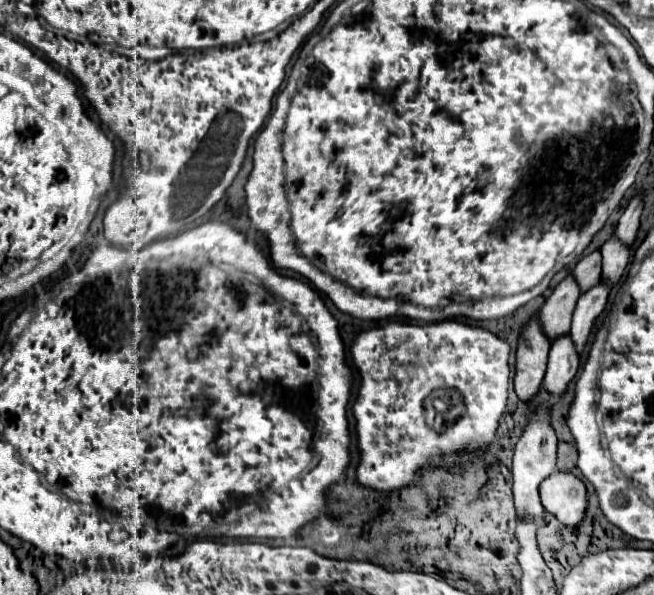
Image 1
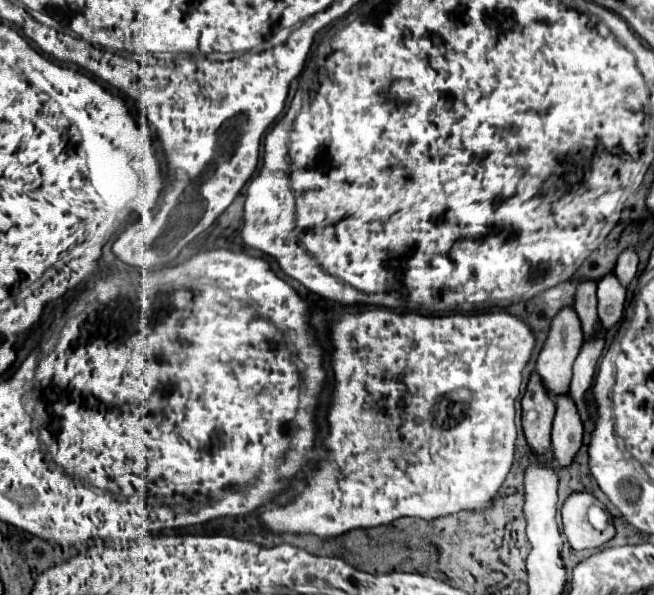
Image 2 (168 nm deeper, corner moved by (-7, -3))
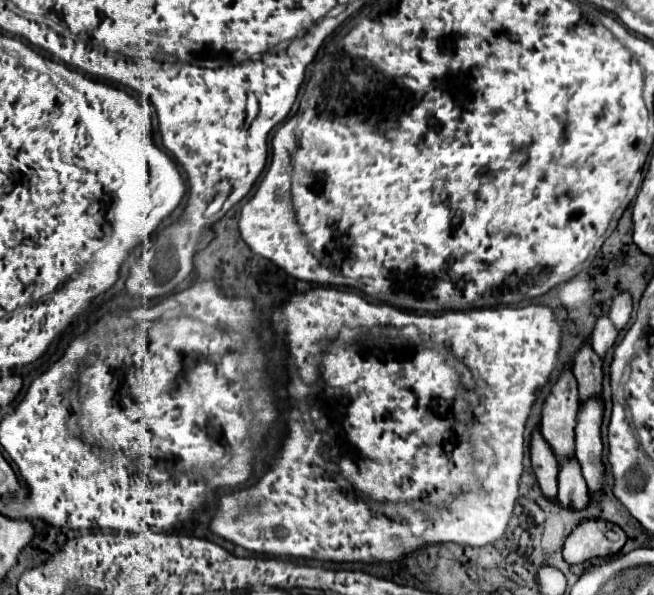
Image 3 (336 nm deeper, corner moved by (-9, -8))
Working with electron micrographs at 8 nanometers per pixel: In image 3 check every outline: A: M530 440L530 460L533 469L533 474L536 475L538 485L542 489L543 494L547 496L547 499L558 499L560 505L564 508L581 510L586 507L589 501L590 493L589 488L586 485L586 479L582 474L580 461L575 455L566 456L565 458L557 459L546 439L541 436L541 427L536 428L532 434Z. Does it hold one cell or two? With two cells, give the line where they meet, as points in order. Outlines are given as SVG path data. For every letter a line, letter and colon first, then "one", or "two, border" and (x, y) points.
A: two, border (558, 459), (556, 476), (557, 498)

